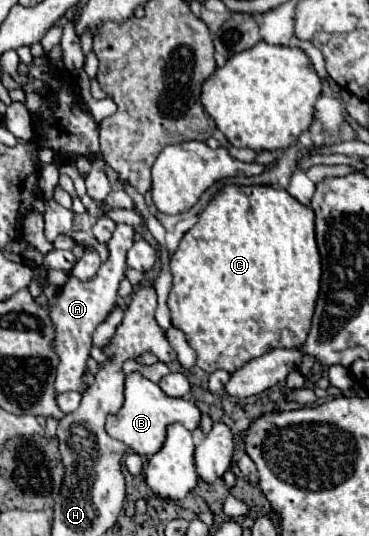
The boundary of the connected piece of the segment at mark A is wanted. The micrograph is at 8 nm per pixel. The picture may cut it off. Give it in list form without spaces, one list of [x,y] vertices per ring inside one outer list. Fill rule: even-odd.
[[[119,223],[113,237],[107,243],[109,257],[101,267],[97,269],[97,275],[89,281],[79,281],[77,277],[69,277],[67,283],[59,289],[57,293],[57,305],[49,307],[49,317],[53,319],[55,327],[55,339],[53,339],[53,351],[57,351],[59,357],[59,367],[57,367],[57,381],[55,389],[57,393],[63,391],[77,391],[83,393],[85,383],[83,383],[83,373],[87,369],[87,359],[91,351],[91,335],[101,325],[107,315],[117,307],[119,299],[119,283],[125,279],[125,253],[133,245],[133,227]]]

